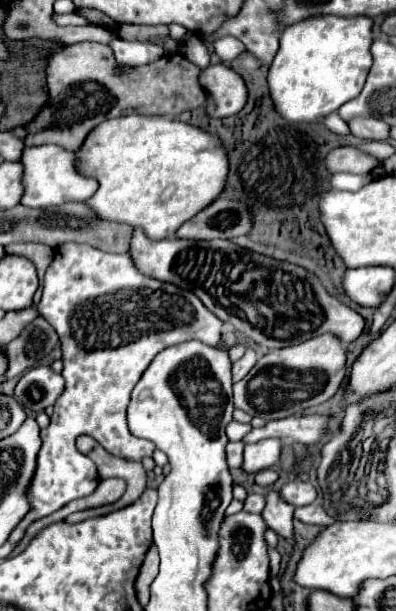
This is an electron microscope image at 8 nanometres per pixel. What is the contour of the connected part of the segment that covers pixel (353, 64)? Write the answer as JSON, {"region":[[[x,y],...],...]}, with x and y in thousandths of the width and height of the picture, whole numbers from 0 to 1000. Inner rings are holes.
{"region":[[[788,28],[732,41],[707,57],[707,80],[677,116],[692,178],[732,201],[798,201],[894,162],[939,110],[939,31],[929,28]]]}

